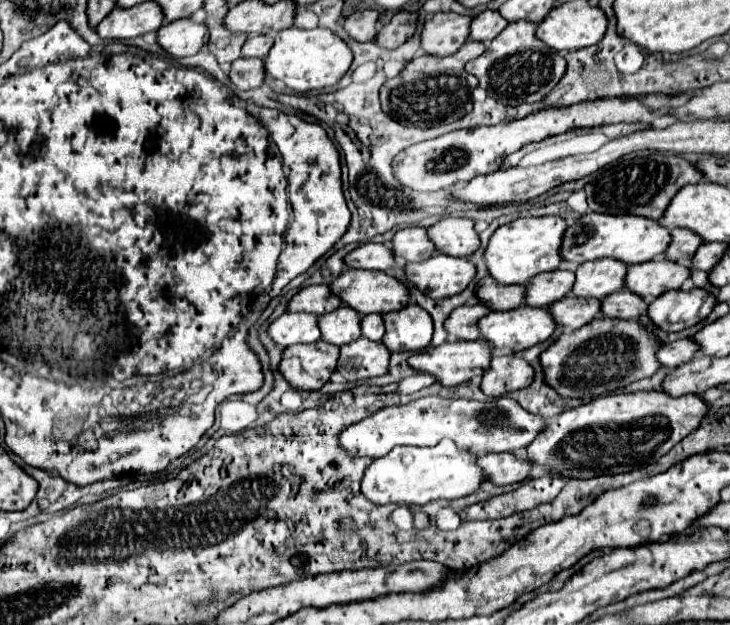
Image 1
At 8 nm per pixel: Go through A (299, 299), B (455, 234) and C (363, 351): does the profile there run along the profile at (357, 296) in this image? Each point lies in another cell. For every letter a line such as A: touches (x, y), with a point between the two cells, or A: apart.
A: touches (335, 295)
B: apart
C: apart

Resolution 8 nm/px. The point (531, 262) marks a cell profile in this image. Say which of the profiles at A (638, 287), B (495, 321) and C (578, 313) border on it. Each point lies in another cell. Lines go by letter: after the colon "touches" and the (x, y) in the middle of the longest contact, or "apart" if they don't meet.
A: apart
B: apart
C: apart

